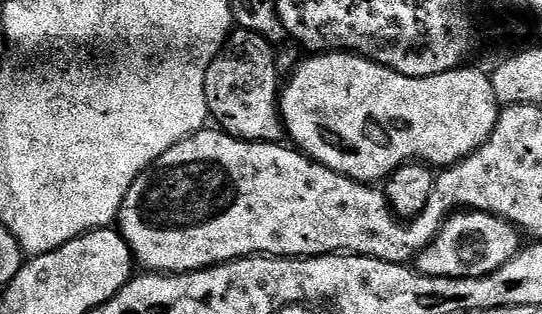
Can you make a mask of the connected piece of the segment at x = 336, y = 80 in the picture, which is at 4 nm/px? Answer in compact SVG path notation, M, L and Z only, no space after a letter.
M330 51L309 55L309 58L294 71L289 77L289 82L284 82L279 93L279 104L281 106L281 120L285 122L285 132L288 140L306 157L318 161L321 165L326 165L331 171L342 173L345 177L350 177L353 181L363 181L366 183L381 183L388 178L390 173L394 173L398 167L406 163L424 163L430 167L448 167L454 165L461 158L471 155L493 134L493 128L497 122L499 106L495 99L493 83L488 72L480 73L477 69L462 67L443 71L443 75L431 75L430 77L408 77L402 73L396 73L394 69L383 67L379 63L369 61L365 57L360 57L357 53L348 51Z

